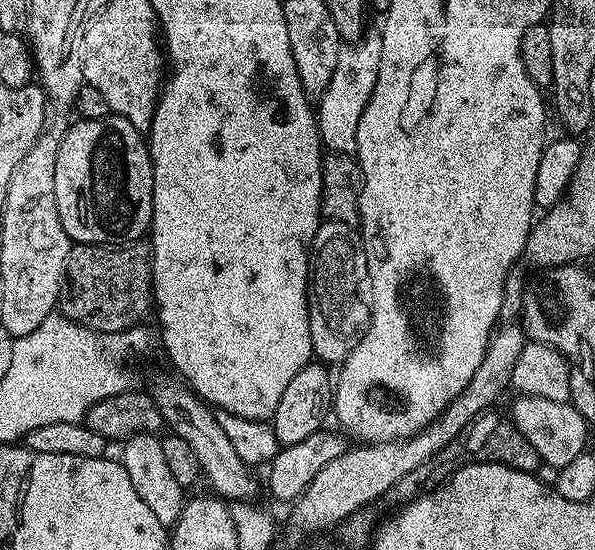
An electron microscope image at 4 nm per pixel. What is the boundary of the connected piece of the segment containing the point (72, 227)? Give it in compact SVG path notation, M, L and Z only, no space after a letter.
M108 116L97 120L75 120L63 133L57 152L57 164L55 165L55 195L57 196L57 212L61 216L61 228L65 228L67 235L75 244L134 244L148 233L151 225L151 213L153 212L153 168L151 167L151 152L144 135L129 120Z

